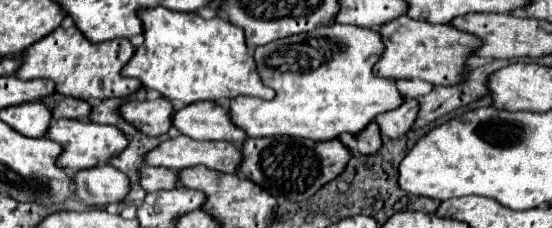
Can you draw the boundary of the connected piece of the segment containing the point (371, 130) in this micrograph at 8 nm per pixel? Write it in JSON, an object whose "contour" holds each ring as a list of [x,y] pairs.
{"contour":[[[373,122],[369,124],[369,128],[365,132],[359,132],[359,134],[345,134],[345,136],[339,136],[339,140],[349,148],[349,150],[357,150],[365,156],[369,154],[375,154],[381,150],[381,132],[379,132],[379,126]]]}

